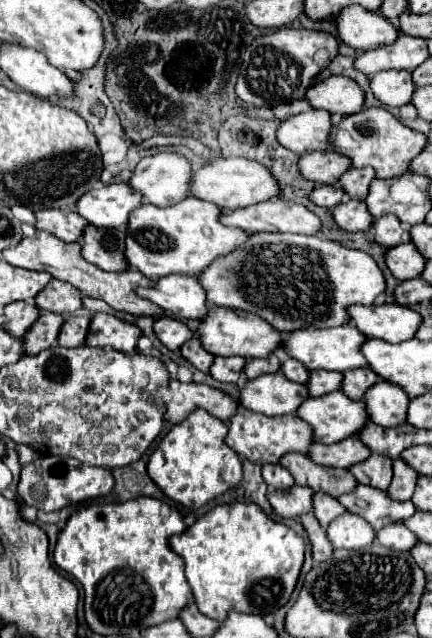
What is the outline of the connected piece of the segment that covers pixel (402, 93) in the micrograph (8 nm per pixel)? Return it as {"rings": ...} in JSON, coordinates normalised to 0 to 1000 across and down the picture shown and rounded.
{"rings":[[[898,110],[861,119],[856,141],[866,154],[880,157],[889,166],[935,166],[935,163],[949,163],[958,129],[949,113]]]}

